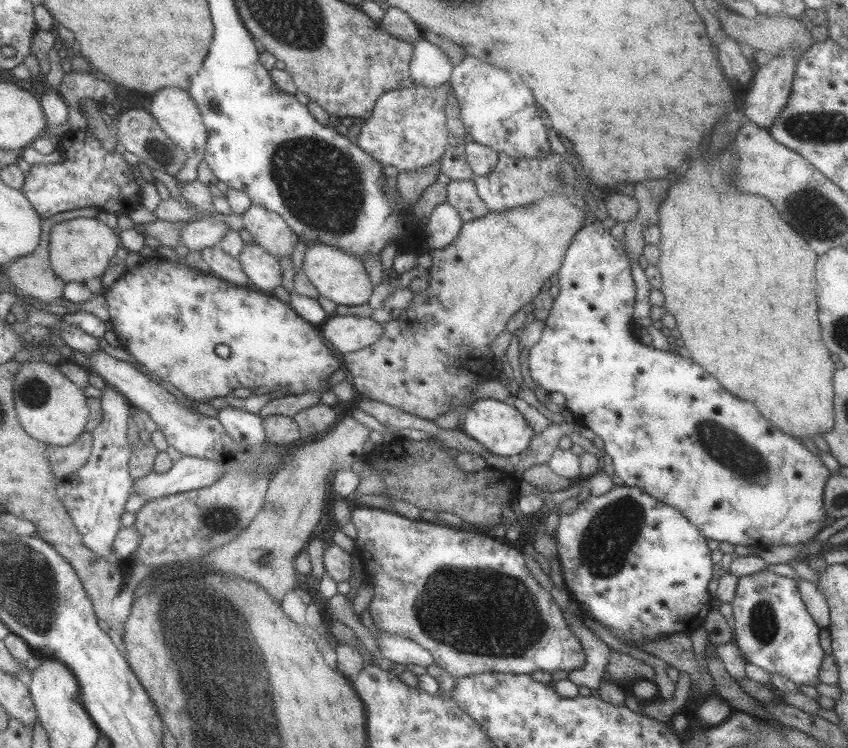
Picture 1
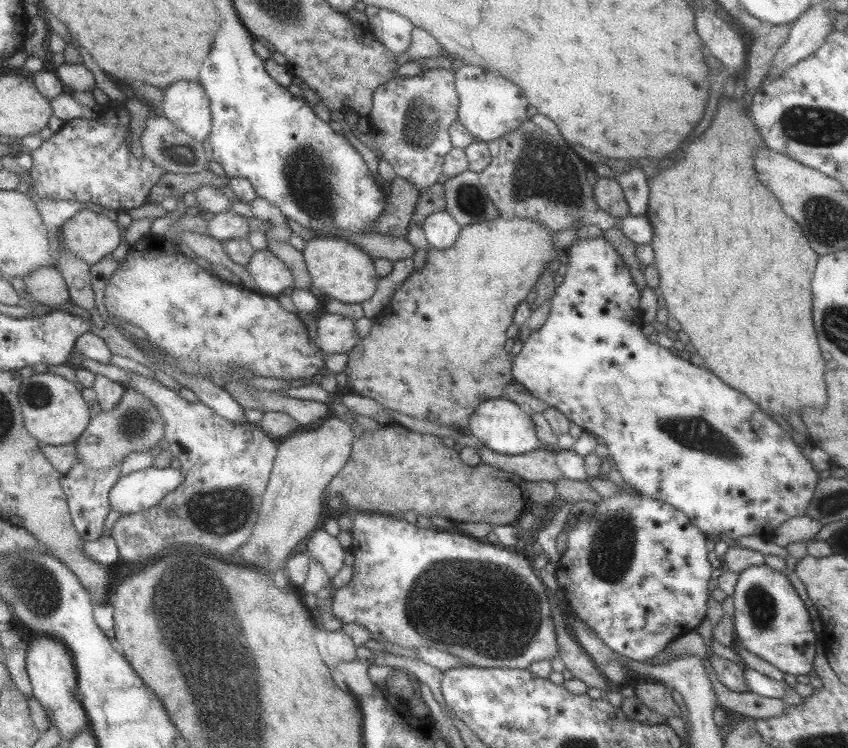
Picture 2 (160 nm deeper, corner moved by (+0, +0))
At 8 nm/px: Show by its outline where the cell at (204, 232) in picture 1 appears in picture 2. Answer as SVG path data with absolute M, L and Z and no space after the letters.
M229 210L215 214L208 221L207 235L218 241L233 238L247 239L250 229L250 224L244 216Z

